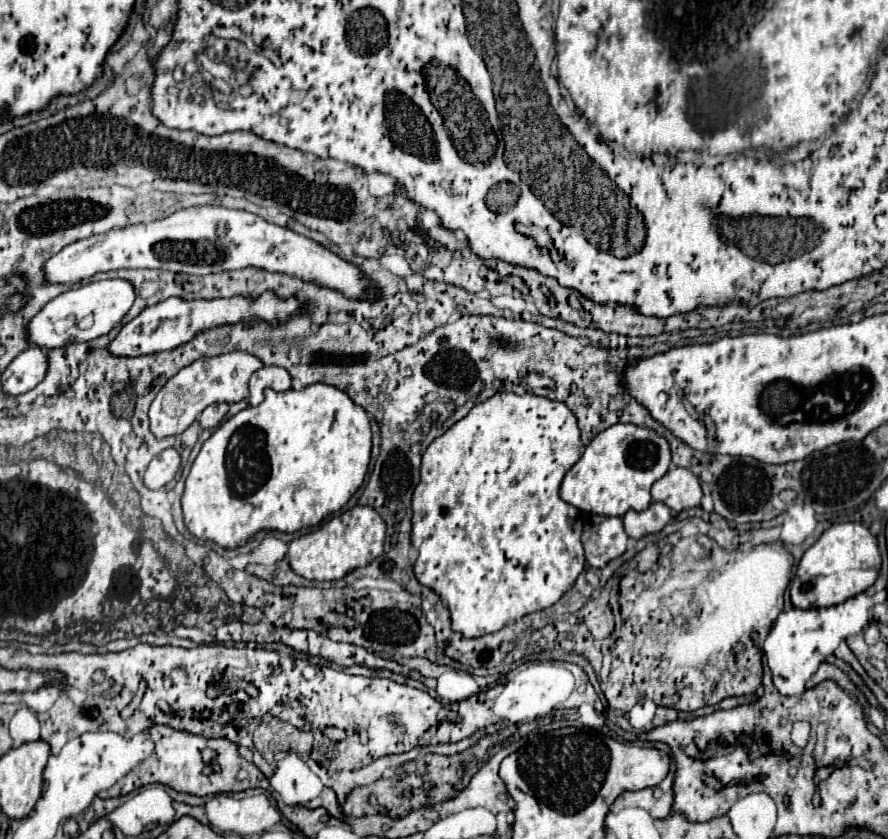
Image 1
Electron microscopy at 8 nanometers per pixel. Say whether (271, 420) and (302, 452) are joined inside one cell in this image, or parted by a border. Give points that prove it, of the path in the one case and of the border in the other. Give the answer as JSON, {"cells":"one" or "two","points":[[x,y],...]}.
{"cells":"one","points":[[295,443]]}

